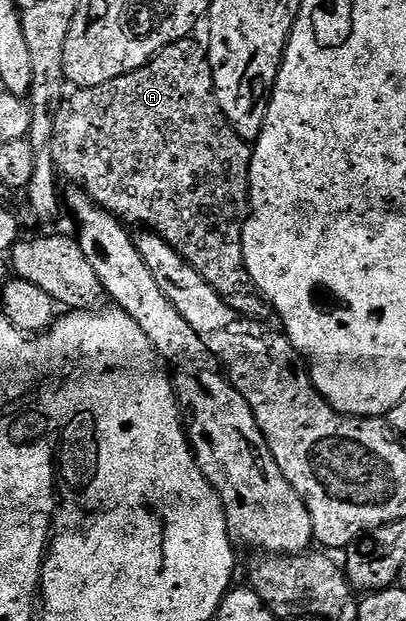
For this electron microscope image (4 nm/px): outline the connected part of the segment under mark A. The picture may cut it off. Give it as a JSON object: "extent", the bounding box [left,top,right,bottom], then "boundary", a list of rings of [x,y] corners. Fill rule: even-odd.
{"extent":[51,37,252,288],"boundary":[[[191,37],[181,39],[172,45],[168,45],[164,50],[147,61],[143,67],[128,73],[124,77],[116,77],[116,81],[108,81],[108,85],[89,85],[75,90],[68,99],[68,111],[70,115],[62,113],[57,119],[54,134],[56,141],[51,145],[52,157],[55,159],[57,174],[68,178],[74,182],[75,188],[81,189],[98,204],[99,207],[110,211],[127,225],[133,223],[143,223],[143,228],[149,229],[153,234],[159,235],[196,273],[203,275],[214,287],[221,288],[222,283],[246,283],[248,276],[244,257],[242,256],[242,225],[246,221],[248,208],[250,206],[250,156],[252,154],[251,144],[245,143],[232,129],[228,117],[220,109],[216,101],[214,92],[214,70],[210,64],[210,56],[207,48],[197,43],[197,38]]]}

